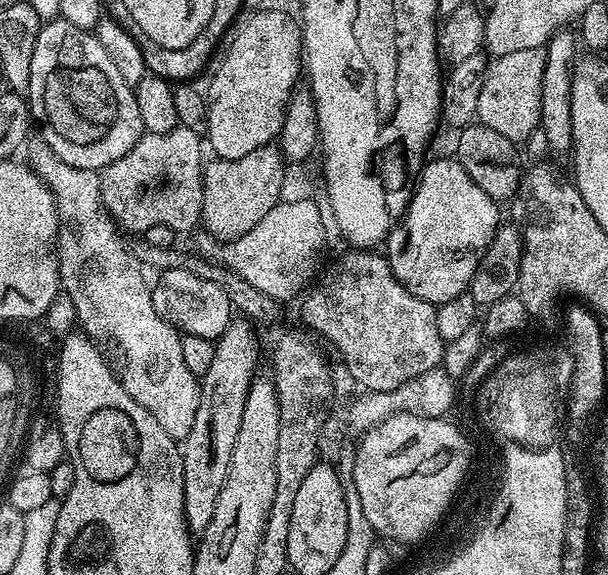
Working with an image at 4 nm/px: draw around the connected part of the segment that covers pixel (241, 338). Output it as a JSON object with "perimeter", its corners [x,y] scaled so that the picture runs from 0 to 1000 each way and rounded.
{"perimeter":[[[406,553],[383,555],[375,570],[354,593],[352,631],[332,657],[329,704],[313,755],[299,769],[303,790],[303,892],[309,923],[332,929],[352,887],[359,880],[359,859],[372,845],[372,824],[378,817],[378,790],[385,790],[385,769],[391,763],[391,741],[398,741],[398,713],[405,713],[405,689],[411,685],[414,663],[424,652],[428,633],[428,591],[421,586],[416,558]]]}

